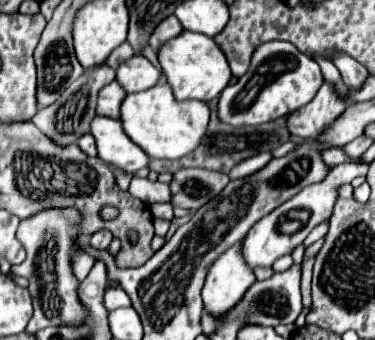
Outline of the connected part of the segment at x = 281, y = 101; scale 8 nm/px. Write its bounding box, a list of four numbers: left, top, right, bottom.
[219,41,321,127]

